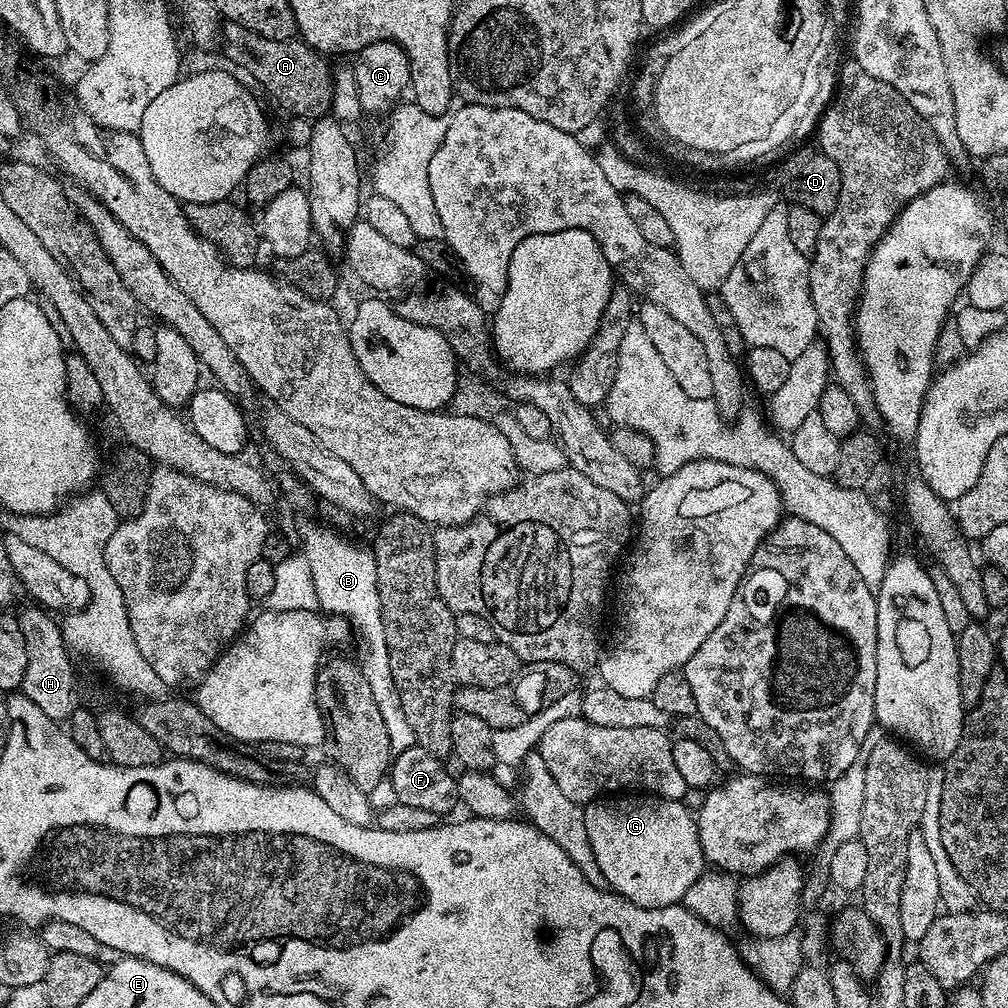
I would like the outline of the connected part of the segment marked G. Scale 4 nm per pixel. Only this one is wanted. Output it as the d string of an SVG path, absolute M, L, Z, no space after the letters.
M612 794L607 798L597 798L583 805L584 817L586 818L586 838L590 838L590 850L594 850L594 858L598 858L598 870L606 878L608 888L617 892L622 898L634 902L643 908L665 908L671 904L681 903L683 896L690 886L706 871L706 861L702 854L702 842L698 838L698 826L693 809L688 808L679 800L662 800L651 794Z

